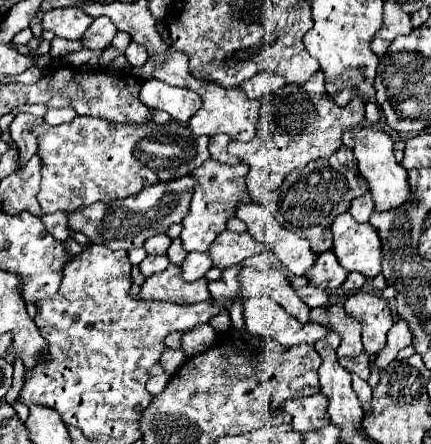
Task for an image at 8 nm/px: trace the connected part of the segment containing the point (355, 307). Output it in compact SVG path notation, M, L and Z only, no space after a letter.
M354 292L344 300L344 310L362 324L364 350L368 354L380 352L394 324L388 302L370 292Z

